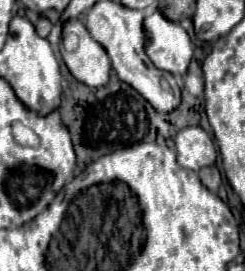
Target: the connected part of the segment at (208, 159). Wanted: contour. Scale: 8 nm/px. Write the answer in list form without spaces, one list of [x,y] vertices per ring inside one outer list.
[[[185,127],[175,135],[177,163],[185,169],[199,171],[217,159],[213,139],[201,127]]]

